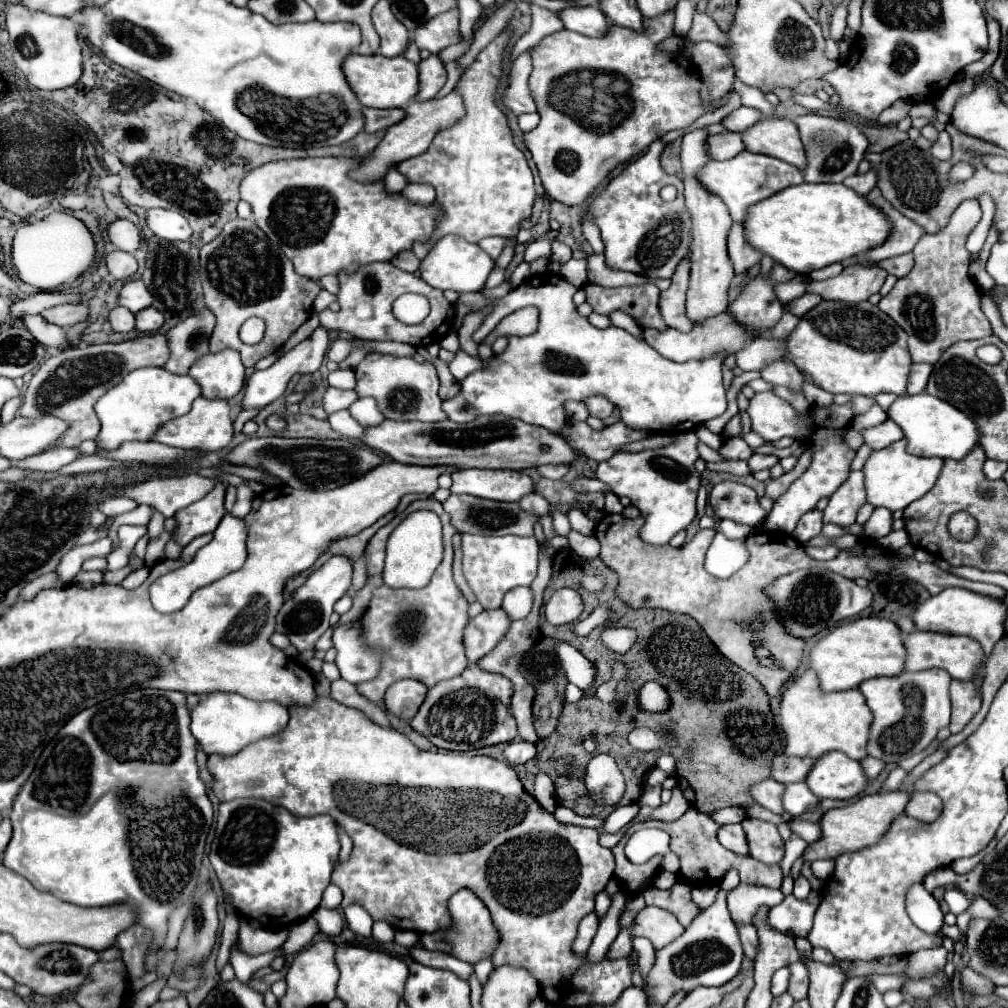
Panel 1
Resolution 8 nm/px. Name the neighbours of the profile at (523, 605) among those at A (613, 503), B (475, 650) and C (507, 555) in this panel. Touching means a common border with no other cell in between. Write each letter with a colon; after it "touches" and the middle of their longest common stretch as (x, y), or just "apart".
A: apart
B: touches (506, 614)
C: touches (509, 591)

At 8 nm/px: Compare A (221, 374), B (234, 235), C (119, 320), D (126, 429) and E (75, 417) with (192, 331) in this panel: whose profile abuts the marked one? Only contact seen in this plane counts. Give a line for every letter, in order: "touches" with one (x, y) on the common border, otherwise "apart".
A: touches (197, 359)
B: touches (214, 326)
C: apart
D: touches (174, 373)
E: touches (168, 349)

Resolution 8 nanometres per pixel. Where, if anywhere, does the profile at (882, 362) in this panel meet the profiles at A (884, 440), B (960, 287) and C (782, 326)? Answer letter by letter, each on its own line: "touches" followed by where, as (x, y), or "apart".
A: apart
B: touches (900, 327)
C: touches (793, 329)

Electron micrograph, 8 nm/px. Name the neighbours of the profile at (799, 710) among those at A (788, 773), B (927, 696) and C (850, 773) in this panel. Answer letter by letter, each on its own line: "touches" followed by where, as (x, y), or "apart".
A: touches (798, 756)
B: touches (871, 719)
C: touches (838, 751)

